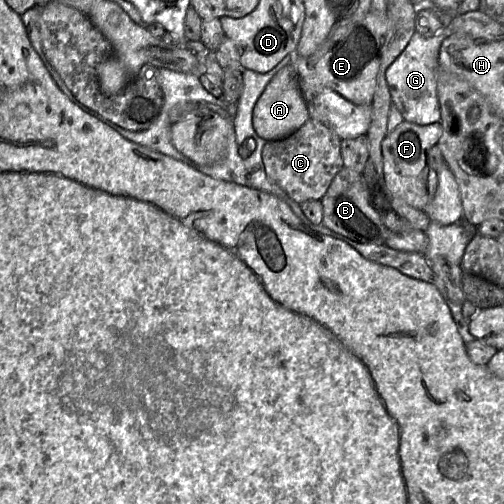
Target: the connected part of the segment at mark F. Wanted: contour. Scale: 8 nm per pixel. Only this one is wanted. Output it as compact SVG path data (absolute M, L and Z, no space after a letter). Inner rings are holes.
M404 121L381 144L383 173L386 187L407 205L423 211L432 201L437 191L438 177L436 170L428 163L429 149L438 144L442 135L440 123L418 125Z

